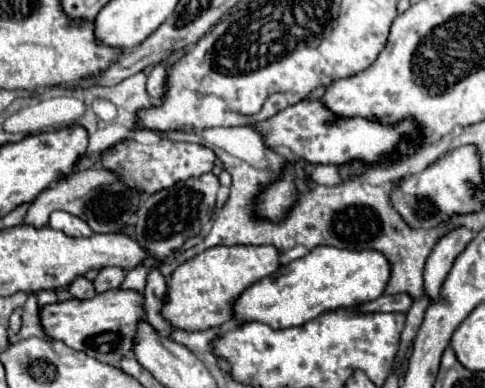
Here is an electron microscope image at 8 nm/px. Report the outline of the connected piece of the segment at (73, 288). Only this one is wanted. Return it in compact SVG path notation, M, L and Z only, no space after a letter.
M77 277L77 279L69 285L69 293L71 293L75 299L91 299L91 297L97 295L93 283L91 283L89 279L85 279L85 277Z

